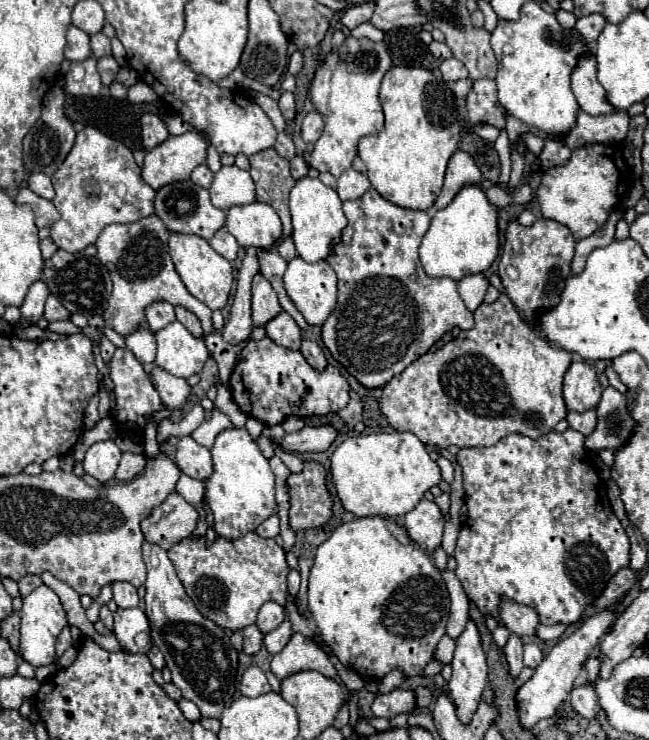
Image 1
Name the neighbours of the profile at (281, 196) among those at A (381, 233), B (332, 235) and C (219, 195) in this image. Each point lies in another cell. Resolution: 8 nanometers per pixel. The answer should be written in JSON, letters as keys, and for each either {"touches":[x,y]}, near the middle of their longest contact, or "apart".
{"A":"apart","B":{"touches":[289,207]},"C":{"touches":[253,184]}}

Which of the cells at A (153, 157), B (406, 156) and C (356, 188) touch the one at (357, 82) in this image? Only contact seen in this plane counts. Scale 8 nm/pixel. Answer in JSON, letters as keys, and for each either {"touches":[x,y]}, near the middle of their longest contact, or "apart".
{"A":"apart","B":{"touches":[382,113]},"C":{"touches":[344,170]}}

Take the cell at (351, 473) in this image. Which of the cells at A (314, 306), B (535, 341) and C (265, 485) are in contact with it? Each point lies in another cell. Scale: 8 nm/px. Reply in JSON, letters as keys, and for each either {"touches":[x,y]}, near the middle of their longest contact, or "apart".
{"A":"apart","B":{"touches":[413,434]},"C":"apart"}

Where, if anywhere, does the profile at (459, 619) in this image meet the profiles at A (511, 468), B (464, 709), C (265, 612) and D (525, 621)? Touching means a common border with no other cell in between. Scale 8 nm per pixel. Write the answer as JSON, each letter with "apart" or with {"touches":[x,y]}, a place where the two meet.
{"A":{"touches":[461,585]},"B":{"touches":[462,630]},"C":"apart","D":"apart"}

